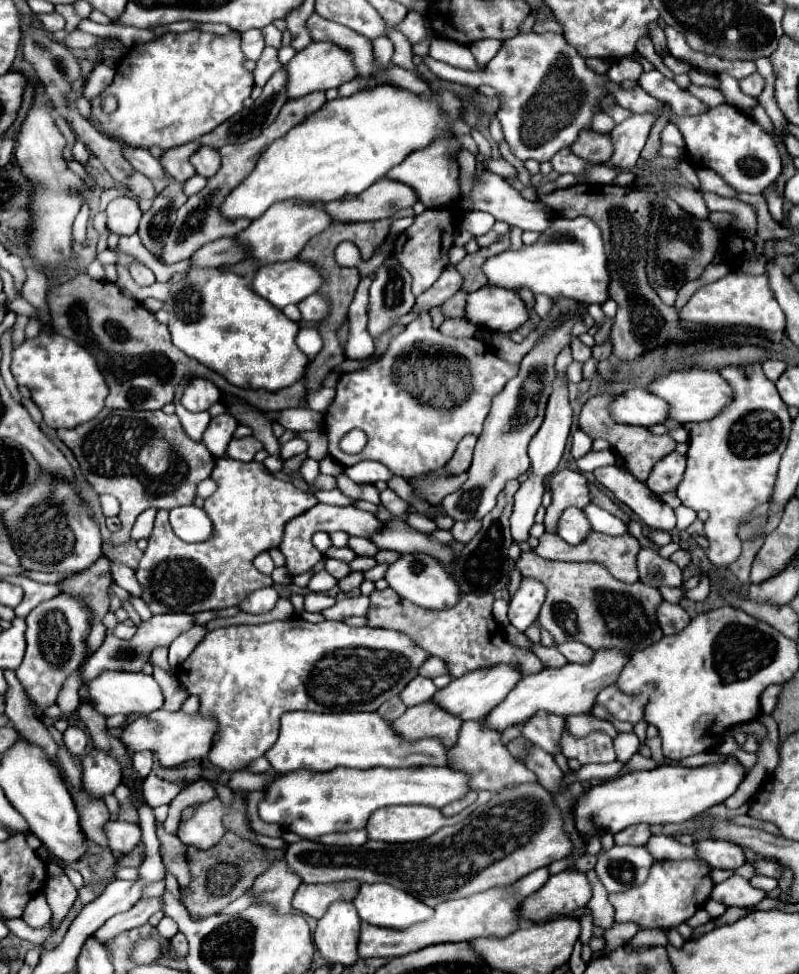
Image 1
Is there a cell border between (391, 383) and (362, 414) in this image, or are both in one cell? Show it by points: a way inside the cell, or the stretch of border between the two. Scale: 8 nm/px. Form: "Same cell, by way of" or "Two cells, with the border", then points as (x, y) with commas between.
Same cell, by way of (359, 409)

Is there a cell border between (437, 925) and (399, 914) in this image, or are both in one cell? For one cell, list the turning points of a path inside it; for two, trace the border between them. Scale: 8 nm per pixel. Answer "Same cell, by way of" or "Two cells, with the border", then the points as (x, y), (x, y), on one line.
Two cells, with the border (362, 922), (366, 921), (371, 925), (375, 925), (375, 927), (403, 930), (415, 923), (428, 921), (434, 915), (434, 908)

